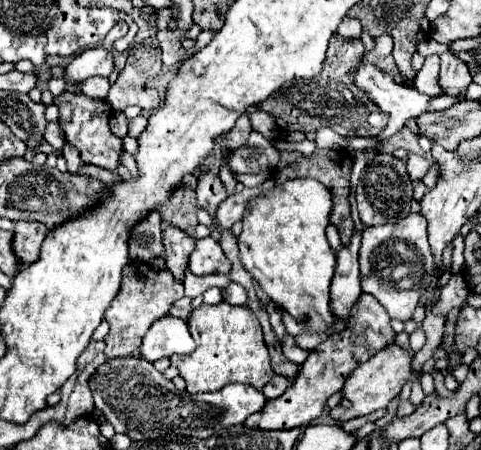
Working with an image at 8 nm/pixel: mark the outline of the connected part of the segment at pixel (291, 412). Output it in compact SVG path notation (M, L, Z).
M362 293L360 299L354 303L350 317L346 319L346 329L340 333L330 335L324 343L320 343L310 357L304 361L302 371L298 373L294 385L286 389L280 397L270 399L262 413L254 413L254 417L246 419L246 427L252 429L294 429L308 425L316 417L322 415L326 401L330 395L340 391L344 387L344 381L348 375L362 363L366 363L372 355L376 355L380 349L394 343L396 331L390 325L390 315L380 305L380 301L374 295Z

